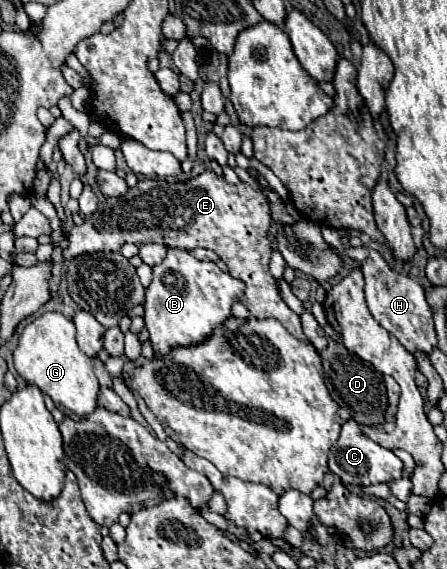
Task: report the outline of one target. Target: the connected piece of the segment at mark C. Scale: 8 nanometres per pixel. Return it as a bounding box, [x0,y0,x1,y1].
[328,420,406,486]

